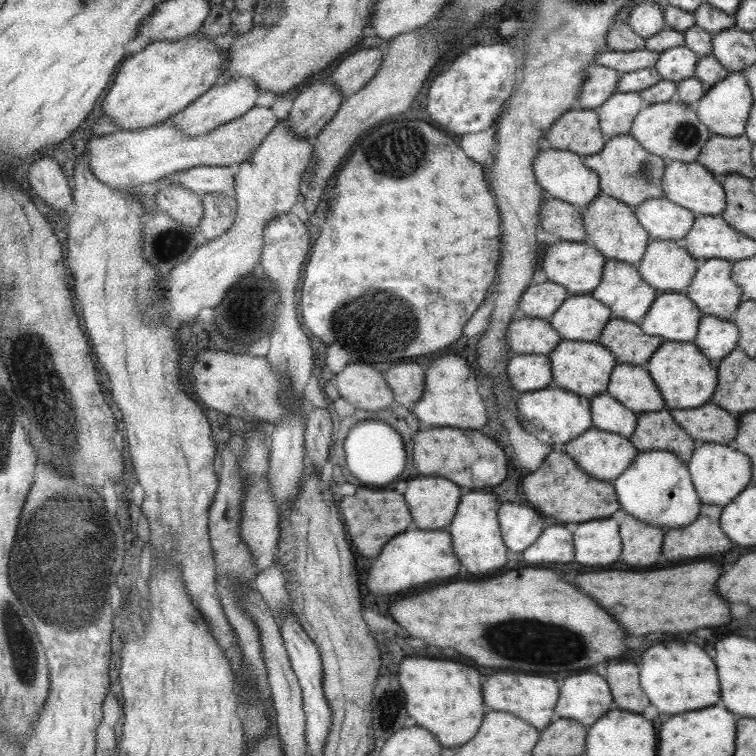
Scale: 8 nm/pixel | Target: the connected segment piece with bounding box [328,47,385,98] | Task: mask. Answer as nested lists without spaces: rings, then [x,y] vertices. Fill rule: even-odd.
[[[359,48],[337,64],[328,80],[341,90],[346,98],[358,92],[381,66],[384,51],[377,48]]]

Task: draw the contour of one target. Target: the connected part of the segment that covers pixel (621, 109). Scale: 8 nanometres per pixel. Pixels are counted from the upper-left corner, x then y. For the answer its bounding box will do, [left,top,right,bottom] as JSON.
[592,93,644,141]

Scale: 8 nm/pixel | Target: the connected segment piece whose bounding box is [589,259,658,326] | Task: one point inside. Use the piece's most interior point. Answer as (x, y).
(628, 296)

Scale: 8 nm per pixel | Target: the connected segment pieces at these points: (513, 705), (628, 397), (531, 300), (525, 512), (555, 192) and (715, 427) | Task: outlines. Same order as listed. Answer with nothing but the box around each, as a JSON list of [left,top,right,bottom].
[[483,672,559,731],[606,363,665,412],[517,280,568,320],[497,504,543,552],[532,149,600,209],[671,404,737,444]]

